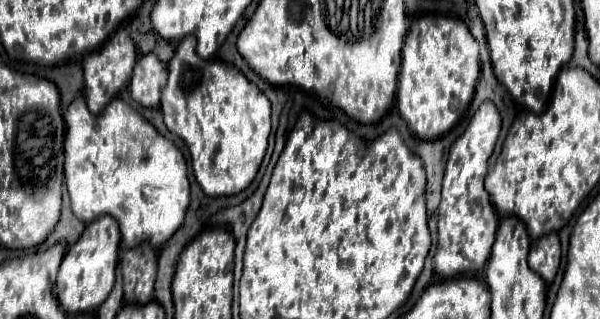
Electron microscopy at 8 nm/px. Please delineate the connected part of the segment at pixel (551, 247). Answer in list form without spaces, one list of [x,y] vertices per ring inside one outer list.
[[[555,232],[535,240],[529,250],[529,268],[535,270],[547,284],[553,282],[561,262],[561,244]]]

